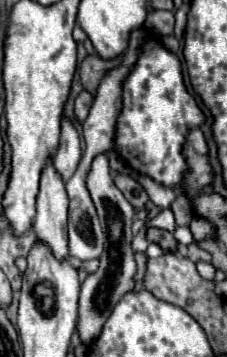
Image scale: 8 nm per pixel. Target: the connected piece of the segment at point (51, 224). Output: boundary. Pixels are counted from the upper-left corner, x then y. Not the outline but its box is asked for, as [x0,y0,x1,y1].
[32,161,68,259]

